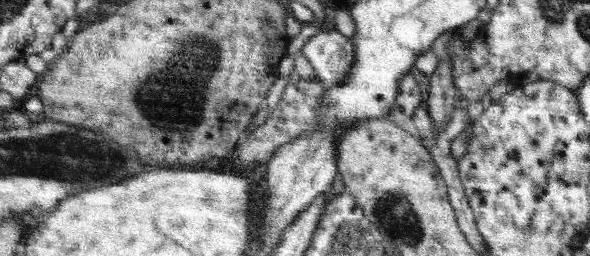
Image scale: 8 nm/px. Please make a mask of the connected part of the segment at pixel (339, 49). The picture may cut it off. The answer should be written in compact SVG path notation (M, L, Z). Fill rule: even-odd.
M338 30L320 32L302 46L302 56L310 58L324 86L340 86L354 66L354 42L344 38Z

